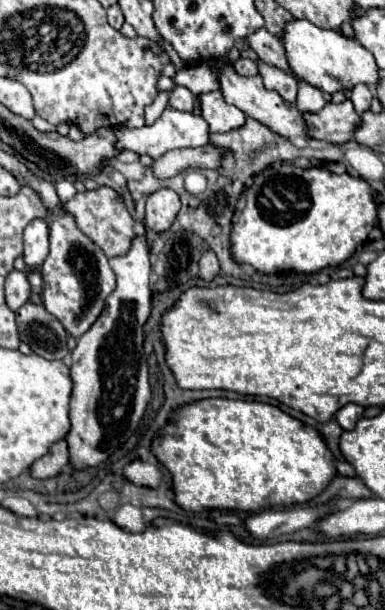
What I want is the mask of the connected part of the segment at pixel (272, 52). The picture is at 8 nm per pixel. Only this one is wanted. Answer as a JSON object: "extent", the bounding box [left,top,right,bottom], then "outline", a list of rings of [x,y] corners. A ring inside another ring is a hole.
{"extent":[246,29,296,77],"outline":[[[260,29],[260,31],[254,31],[252,35],[248,35],[246,41],[250,43],[250,47],[256,51],[256,55],[258,55],[266,65],[278,67],[278,69],[286,71],[288,75],[296,77],[294,71],[292,71],[290,65],[288,65],[286,51],[284,51],[284,45],[282,45],[280,39],[272,37],[266,29]]]}

